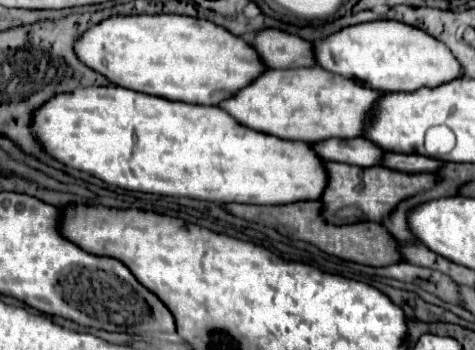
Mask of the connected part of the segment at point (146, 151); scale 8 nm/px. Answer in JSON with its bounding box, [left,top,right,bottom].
[32,86,328,204]

